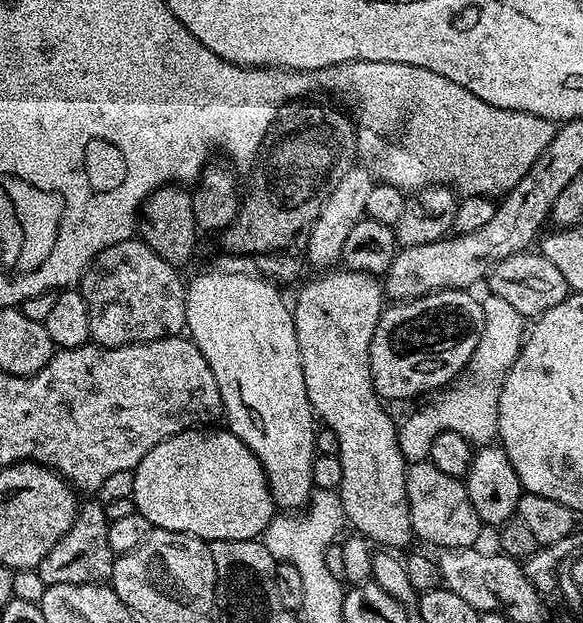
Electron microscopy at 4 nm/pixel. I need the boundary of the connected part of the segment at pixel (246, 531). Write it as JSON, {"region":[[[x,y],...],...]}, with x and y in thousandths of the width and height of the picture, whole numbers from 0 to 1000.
{"region":[[[352,684],[322,687],[300,695],[264,721],[228,753],[228,795],[233,822],[245,825],[262,848],[312,854],[353,870],[367,867],[439,867],[472,827],[468,796],[451,748],[437,729],[401,693],[357,693]]]}

